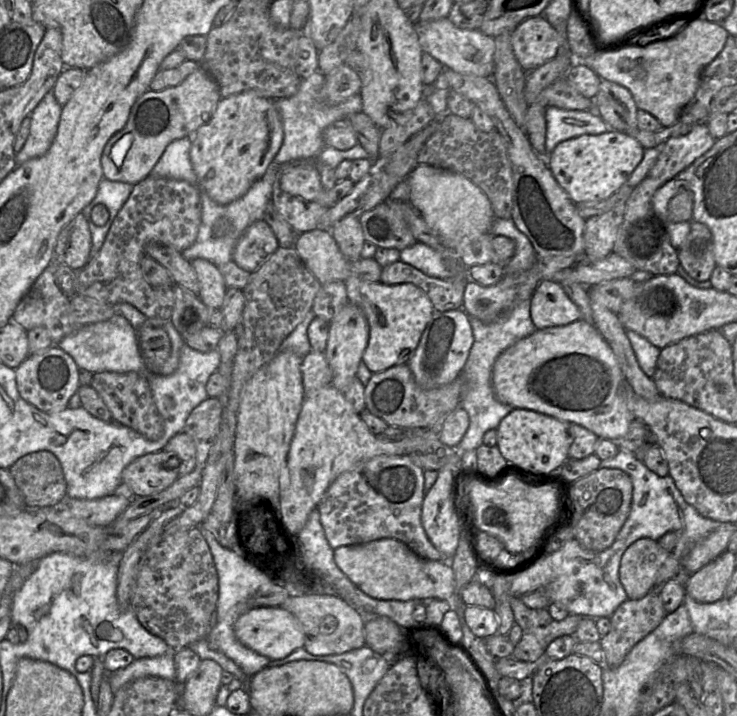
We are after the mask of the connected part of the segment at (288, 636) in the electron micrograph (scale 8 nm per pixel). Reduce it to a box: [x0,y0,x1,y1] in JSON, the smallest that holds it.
[234,607,305,660]

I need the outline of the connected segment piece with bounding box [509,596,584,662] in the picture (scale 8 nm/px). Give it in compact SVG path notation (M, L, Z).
M510 596L509 604L512 609L515 623L522 629L522 637L515 645L511 658L524 662L539 662L544 658L545 650L548 645L558 637L571 635L575 633L580 621L584 616L578 614L569 614L561 621L554 620L547 609L531 609L527 607L520 597Z

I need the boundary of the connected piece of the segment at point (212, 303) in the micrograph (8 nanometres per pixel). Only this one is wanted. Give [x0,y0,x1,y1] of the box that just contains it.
[191,258,227,309]

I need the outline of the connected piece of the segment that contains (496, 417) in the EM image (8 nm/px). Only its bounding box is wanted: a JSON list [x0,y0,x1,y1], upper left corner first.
[455,299,535,452]

